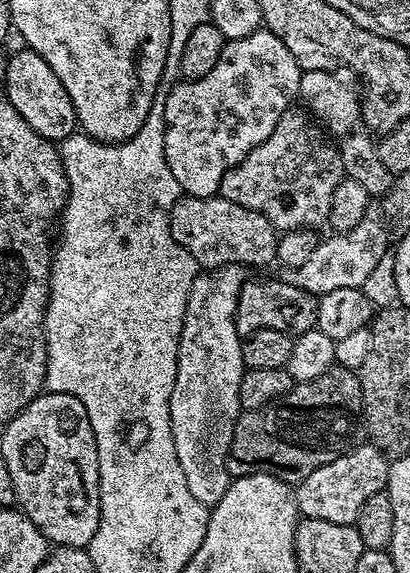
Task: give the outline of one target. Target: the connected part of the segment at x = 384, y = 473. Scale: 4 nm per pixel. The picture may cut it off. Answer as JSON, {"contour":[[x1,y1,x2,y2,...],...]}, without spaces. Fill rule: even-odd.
{"contour":[[369,443,355,444,352,451,340,455,340,459,332,459,332,463,324,463,324,467,316,467,316,471,305,474,296,485,298,511,302,517,325,519,327,523,354,525,360,515,360,507,364,507,367,499,386,489,386,481,390,478,390,461,385,453,381,453,375,445]]}

